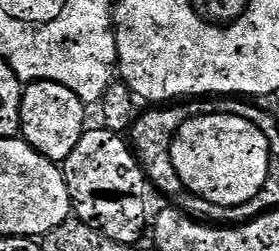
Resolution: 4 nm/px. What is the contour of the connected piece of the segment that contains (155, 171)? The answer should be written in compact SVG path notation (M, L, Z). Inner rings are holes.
M147 108L140 113L135 120L135 125L129 131L129 142L133 147L134 155L138 158L144 173L151 186L156 191L168 194L169 197L175 198L174 205L178 209L186 212L190 217L196 220L206 220L211 224L241 224L246 220L258 218L260 209L253 207L244 208L224 208L207 202L204 198L198 198L196 194L191 193L183 187L181 176L173 168L173 156L171 155L171 145L175 139L175 134L181 128L181 124L189 116L188 111L167 110L171 108Z

